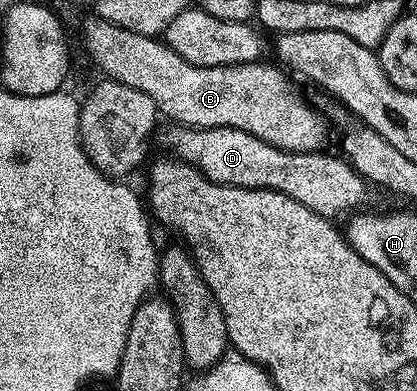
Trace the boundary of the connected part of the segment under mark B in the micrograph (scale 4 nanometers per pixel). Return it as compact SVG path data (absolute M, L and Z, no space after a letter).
M89 16L80 26L80 38L84 41L84 50L92 57L92 62L98 69L104 73L103 77L110 82L118 84L126 84L126 88L138 88L138 92L146 92L146 96L150 96L150 100L154 100L157 111L161 115L164 114L173 123L181 126L225 126L226 128L238 128L242 132L250 132L250 136L258 136L258 140L266 140L266 144L270 144L274 148L282 148L290 152L306 152L307 154L315 154L323 151L324 146L328 142L328 126L324 123L324 118L300 95L300 90L291 82L293 79L279 65L271 64L267 66L264 60L254 62L243 62L237 66L195 66L186 60L182 60L182 56L178 56L178 52L174 52L159 37L150 34L139 34L138 32L130 32L126 28L122 28L118 24L110 24L104 18Z

